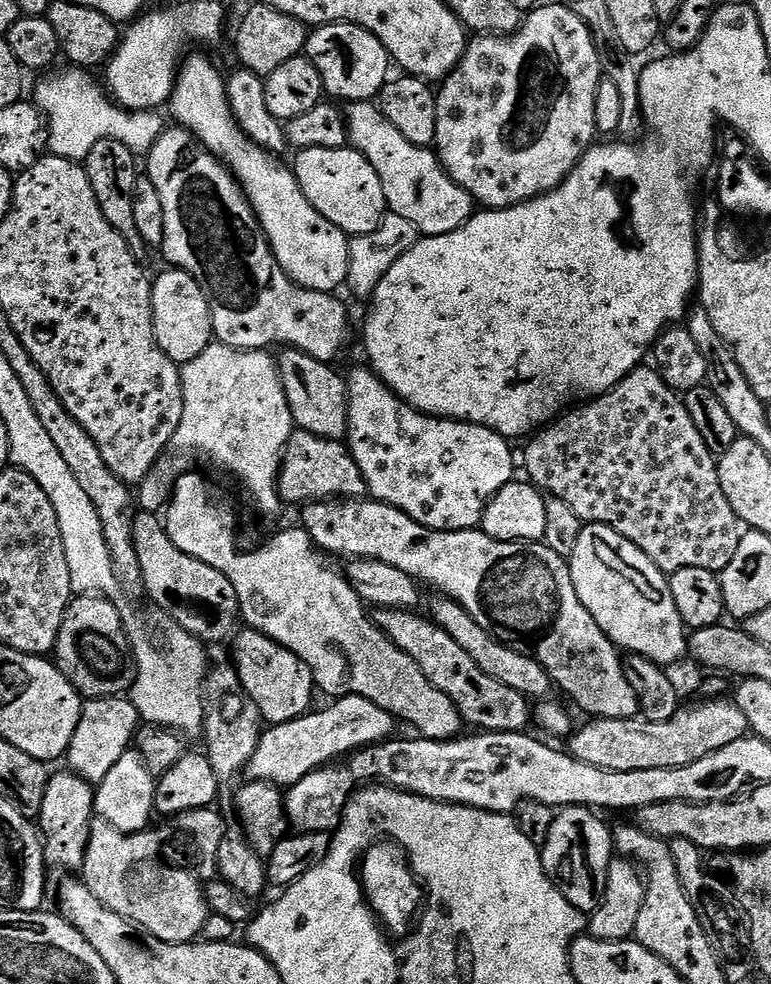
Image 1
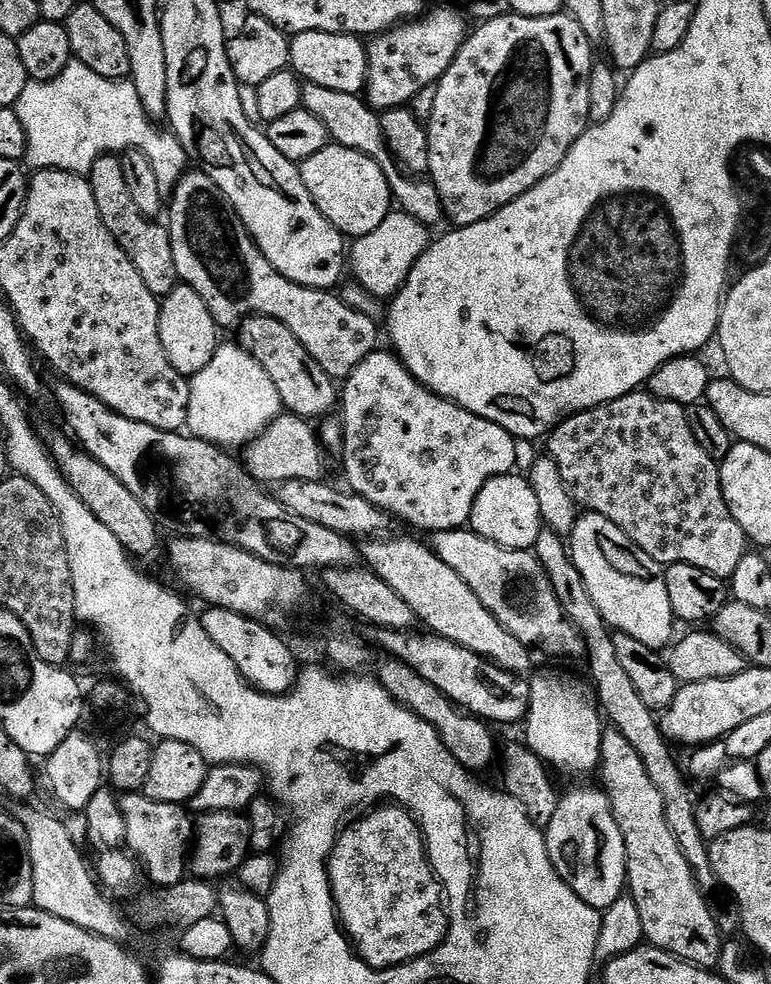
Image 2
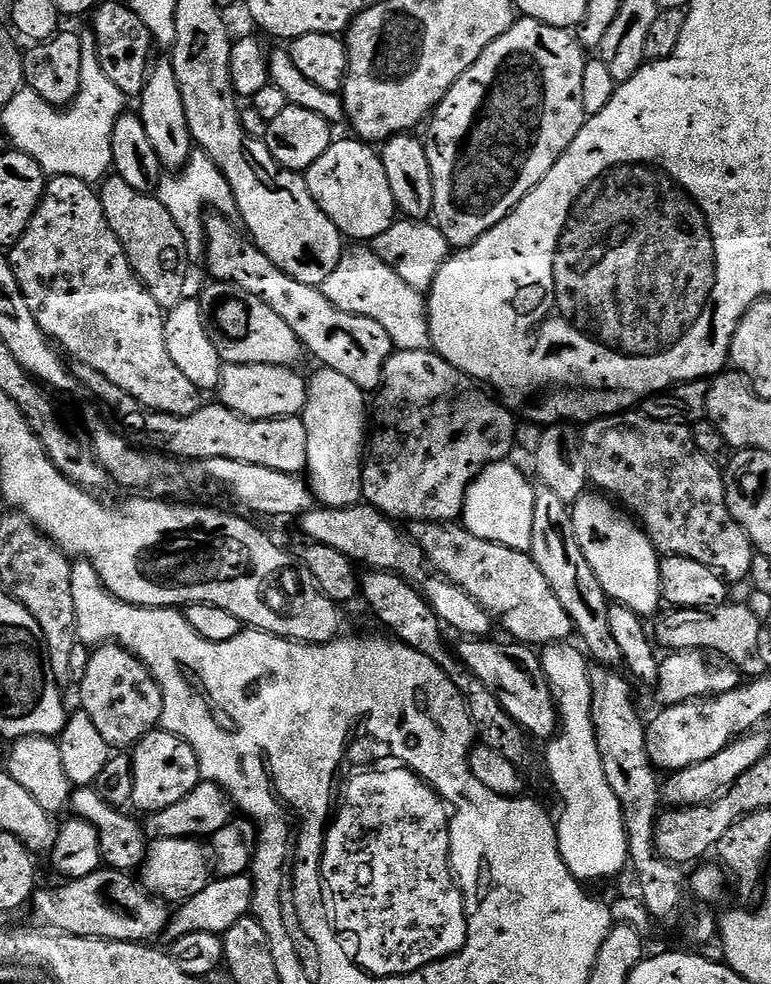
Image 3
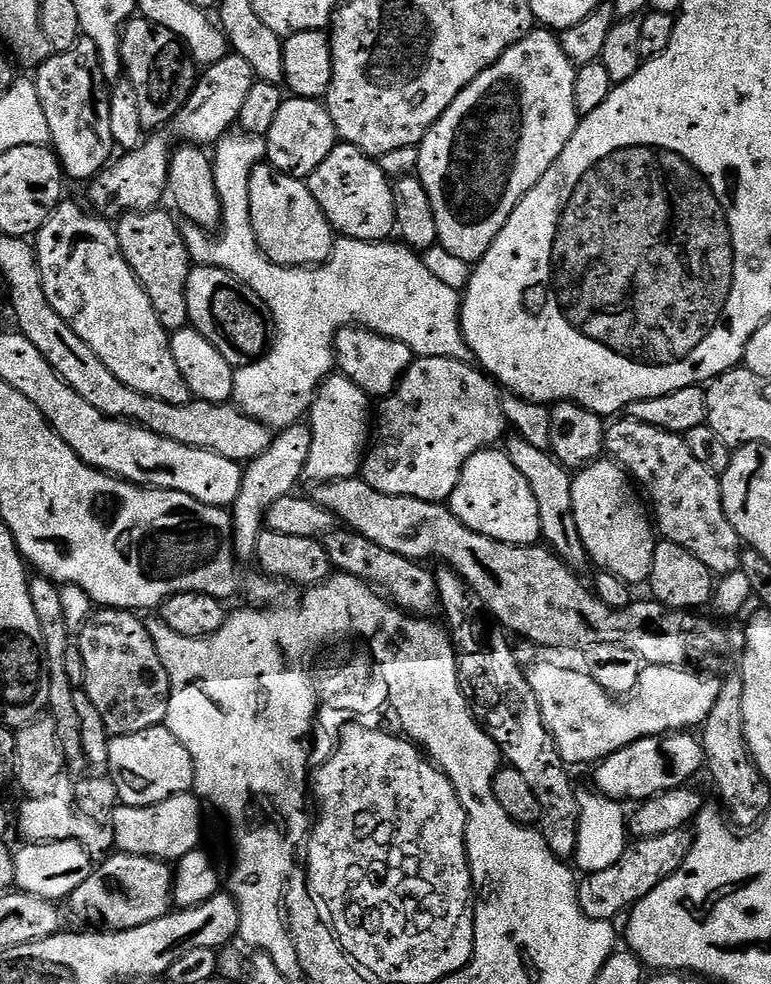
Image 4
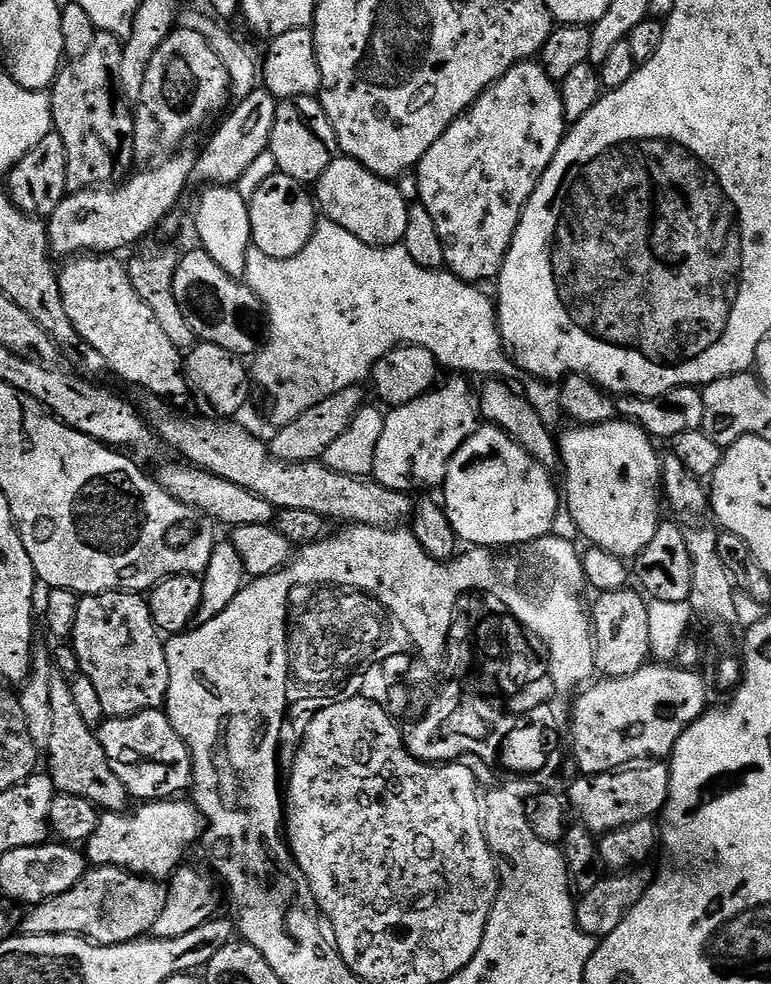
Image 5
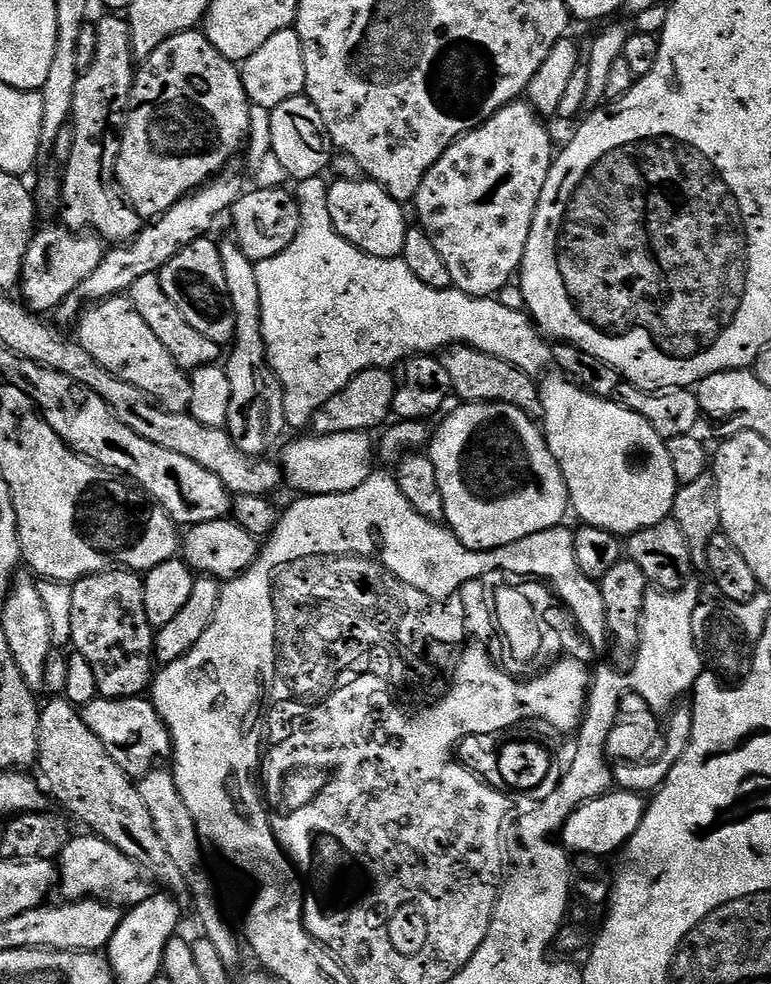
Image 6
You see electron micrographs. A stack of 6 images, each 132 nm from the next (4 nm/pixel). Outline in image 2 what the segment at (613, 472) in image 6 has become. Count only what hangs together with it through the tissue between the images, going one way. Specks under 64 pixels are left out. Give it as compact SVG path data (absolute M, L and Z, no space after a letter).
M585 511L576 517L570 551L578 574L582 574L582 582L586 582L586 590L590 590L590 598L594 598L594 606L598 606L609 629L630 634L642 646L657 650L667 649L673 643L674 617L664 568L646 550L630 542L614 522Z

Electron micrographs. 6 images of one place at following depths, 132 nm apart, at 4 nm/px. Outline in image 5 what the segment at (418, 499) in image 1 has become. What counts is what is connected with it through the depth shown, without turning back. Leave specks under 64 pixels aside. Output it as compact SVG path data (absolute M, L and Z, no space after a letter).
M460 374L453 375L453 380L441 383L432 391L422 394L422 398L414 398L414 402L406 402L406 406L391 409L385 415L382 426L382 438L378 438L378 450L374 450L374 470L372 476L382 486L390 490L398 490L409 494L420 494L423 488L439 489L444 483L450 458L481 427L480 397L477 389L467 384L465 377Z

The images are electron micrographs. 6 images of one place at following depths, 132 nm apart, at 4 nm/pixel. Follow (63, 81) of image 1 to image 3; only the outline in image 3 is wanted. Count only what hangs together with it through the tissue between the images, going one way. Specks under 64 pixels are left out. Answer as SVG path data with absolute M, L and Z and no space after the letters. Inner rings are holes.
M90 30L84 32L79 35L82 67L76 99L68 107L59 109L34 94L32 88L21 88L19 97L10 105L13 112L8 120L8 140L15 151L25 152L37 160L40 169L49 177L77 175L78 169L72 164L63 164L63 160L92 160L91 179L100 182L112 168L114 122L126 111L126 97L114 82L110 82L98 62L96 36ZM193 151L191 158L179 169L177 176L180 176L177 180L161 179L158 199L162 202L162 206L166 206L166 210L170 210L170 218L174 218L178 230L182 230L182 238L186 238L189 257L200 258L203 257L206 247L204 208L212 208L208 210L232 218L237 215L236 199L230 182L226 182L220 167L202 151Z

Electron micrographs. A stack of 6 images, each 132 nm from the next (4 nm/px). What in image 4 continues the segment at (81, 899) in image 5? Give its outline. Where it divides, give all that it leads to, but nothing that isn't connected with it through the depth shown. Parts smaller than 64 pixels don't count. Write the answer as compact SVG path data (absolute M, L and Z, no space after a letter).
M117 851L93 867L90 878L74 890L71 904L78 915L101 920L101 925L112 930L146 926L146 922L168 915L173 907L174 872L165 861Z

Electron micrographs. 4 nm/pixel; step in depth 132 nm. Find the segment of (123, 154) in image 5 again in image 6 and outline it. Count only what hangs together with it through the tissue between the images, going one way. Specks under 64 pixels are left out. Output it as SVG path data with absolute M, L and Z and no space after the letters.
M104 14L94 25L96 34L96 54L91 57L92 64L83 69L77 78L74 90L74 102L70 119L72 133L72 149L70 158L63 165L61 188L62 207L64 206L63 225L72 232L92 233L112 246L119 246L132 241L140 233L142 217L134 210L134 206L124 196L124 191L116 182L118 158L124 141L124 127L128 124L128 113L132 103L132 84L136 81L138 71L134 59L134 41L132 25L120 14Z

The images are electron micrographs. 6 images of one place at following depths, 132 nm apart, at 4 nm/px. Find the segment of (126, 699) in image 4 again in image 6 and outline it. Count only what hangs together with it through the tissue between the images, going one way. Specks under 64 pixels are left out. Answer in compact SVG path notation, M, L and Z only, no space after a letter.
M110 568L72 584L74 615L70 617L71 647L94 670L99 695L106 700L144 696L151 689L156 637L146 618L143 579L127 568Z

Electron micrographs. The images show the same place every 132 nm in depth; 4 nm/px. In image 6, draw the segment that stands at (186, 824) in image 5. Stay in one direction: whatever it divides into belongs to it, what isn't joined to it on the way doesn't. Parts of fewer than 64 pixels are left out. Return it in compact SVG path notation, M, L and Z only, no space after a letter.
M95 834L84 835L88 836L73 835L66 850L58 857L58 892L60 888L65 901L102 900L127 910L154 895L153 885L144 869L122 854L118 846Z

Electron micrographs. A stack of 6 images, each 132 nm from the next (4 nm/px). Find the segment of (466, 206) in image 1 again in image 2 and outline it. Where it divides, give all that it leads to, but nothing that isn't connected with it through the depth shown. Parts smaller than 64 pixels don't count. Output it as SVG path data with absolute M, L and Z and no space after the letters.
M305 83L300 103L306 111L314 114L314 118L318 118L318 122L322 122L322 126L326 126L329 137L335 143L341 144L343 148L358 150L363 156L369 156L382 169L399 211L410 214L410 218L418 218L418 222L429 226L435 226L439 220L445 219L444 208L440 205L440 195L432 185L431 179L409 174L396 163L396 157L388 149L384 137L380 112L373 108L363 95L342 94L342 90L329 90L327 86Z

